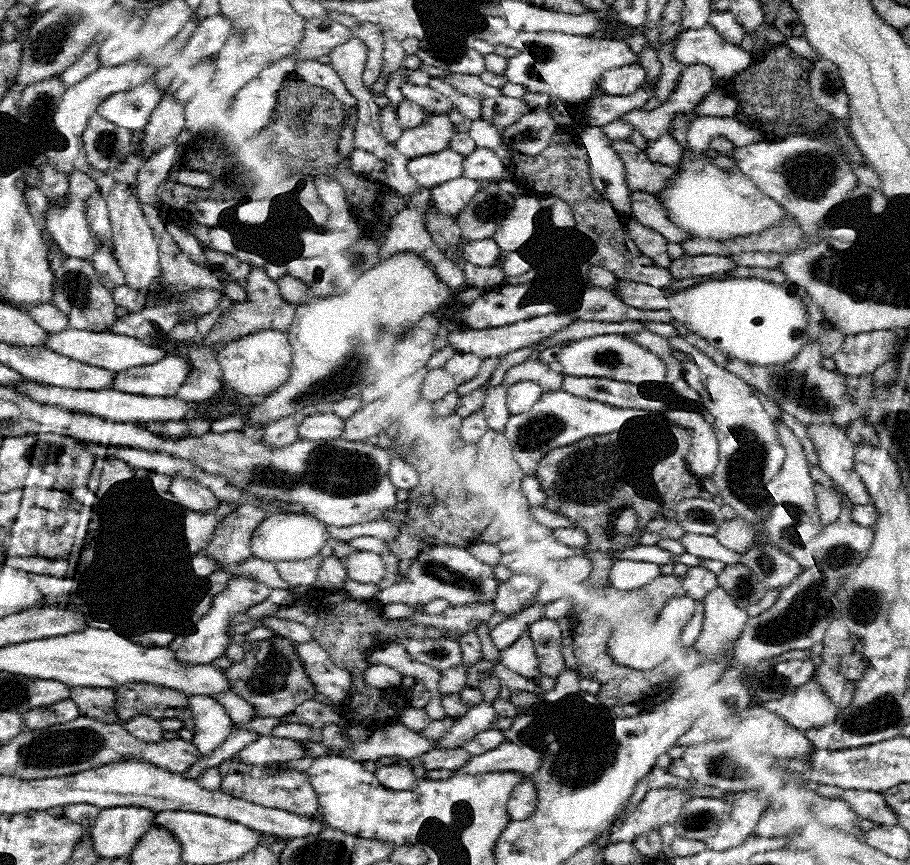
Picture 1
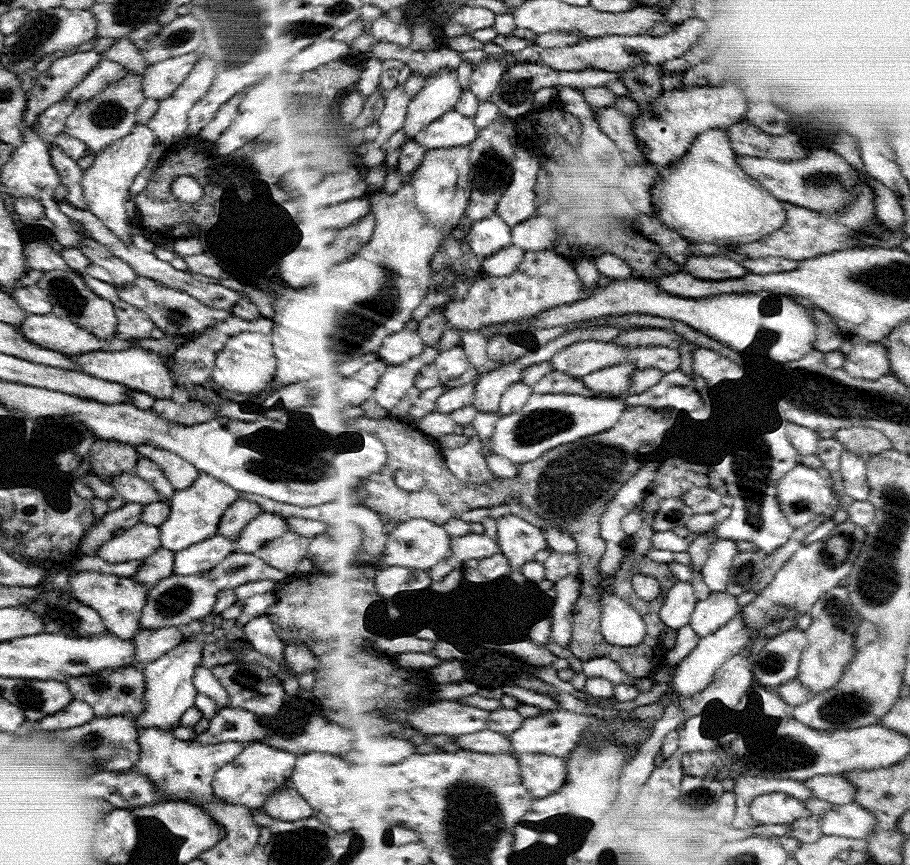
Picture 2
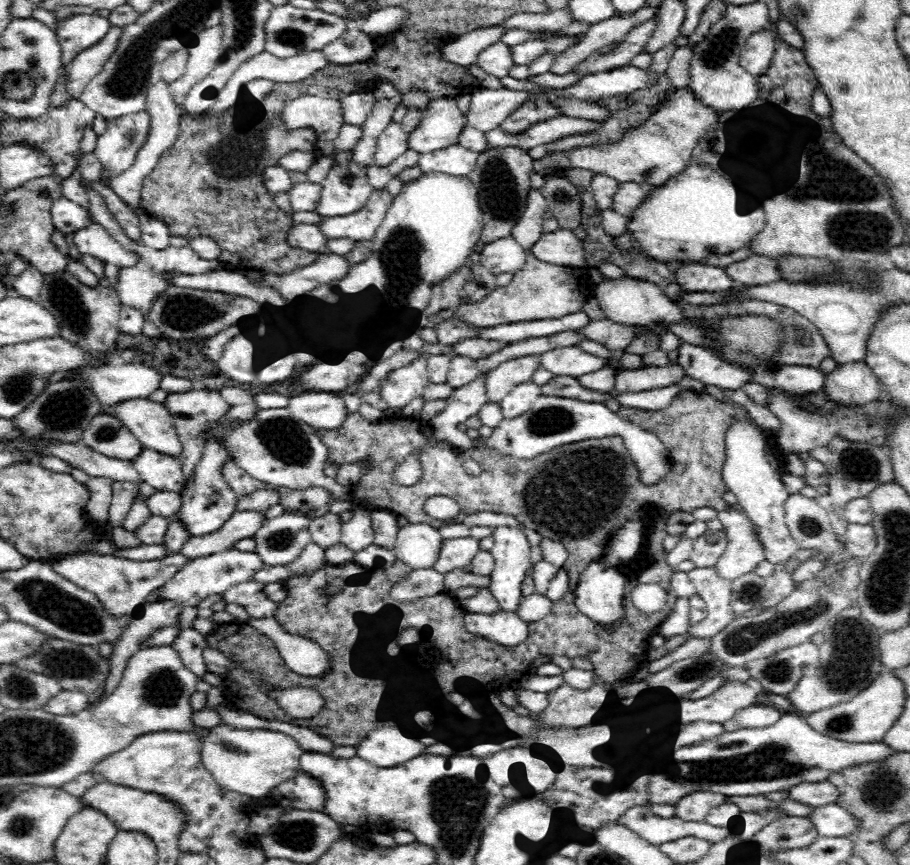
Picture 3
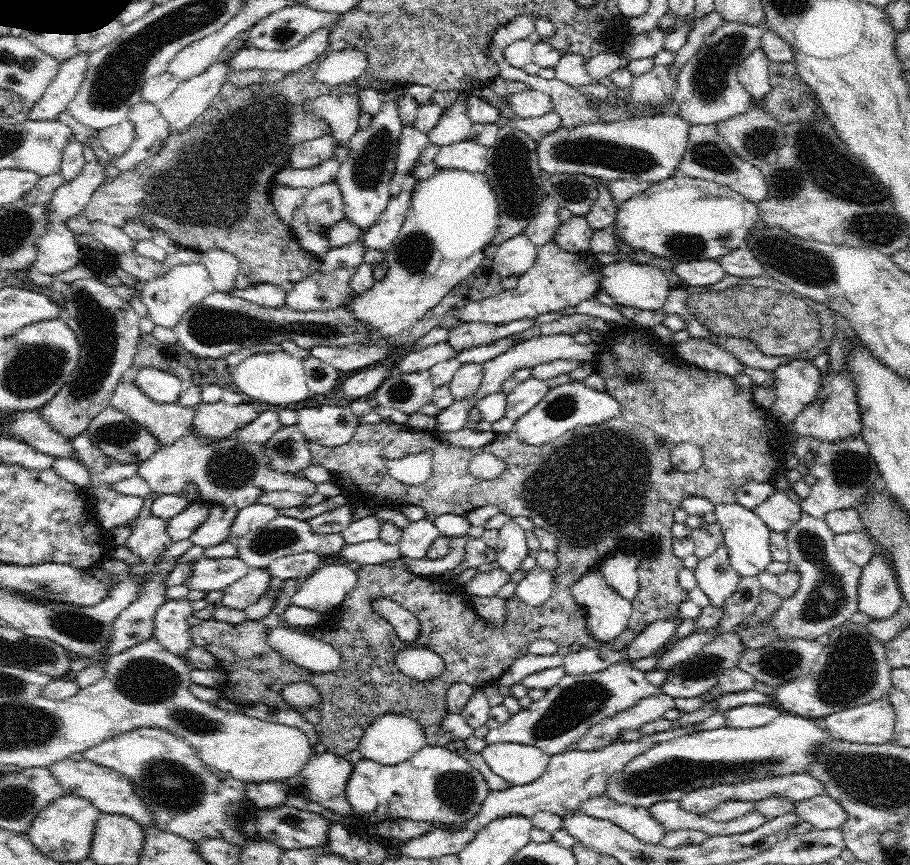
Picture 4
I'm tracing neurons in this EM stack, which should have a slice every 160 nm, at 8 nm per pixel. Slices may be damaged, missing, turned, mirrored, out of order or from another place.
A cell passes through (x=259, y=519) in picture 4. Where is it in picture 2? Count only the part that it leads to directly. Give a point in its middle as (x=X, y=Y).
(x=207, y=554)

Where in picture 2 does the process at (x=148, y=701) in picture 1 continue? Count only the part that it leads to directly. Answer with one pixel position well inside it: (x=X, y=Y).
(x=125, y=693)

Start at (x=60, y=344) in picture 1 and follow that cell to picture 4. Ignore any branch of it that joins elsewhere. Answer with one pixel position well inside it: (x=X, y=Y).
(x=10, y=310)

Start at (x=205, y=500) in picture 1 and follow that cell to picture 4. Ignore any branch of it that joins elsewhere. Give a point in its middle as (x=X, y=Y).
(x=169, y=423)

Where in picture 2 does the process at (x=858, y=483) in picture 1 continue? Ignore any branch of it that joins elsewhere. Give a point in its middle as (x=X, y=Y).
(x=854, y=470)

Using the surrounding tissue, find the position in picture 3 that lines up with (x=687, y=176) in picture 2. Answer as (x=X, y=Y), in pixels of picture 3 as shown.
(x=684, y=192)

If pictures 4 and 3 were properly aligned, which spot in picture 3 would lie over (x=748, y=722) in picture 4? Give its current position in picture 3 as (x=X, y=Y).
(x=743, y=723)

